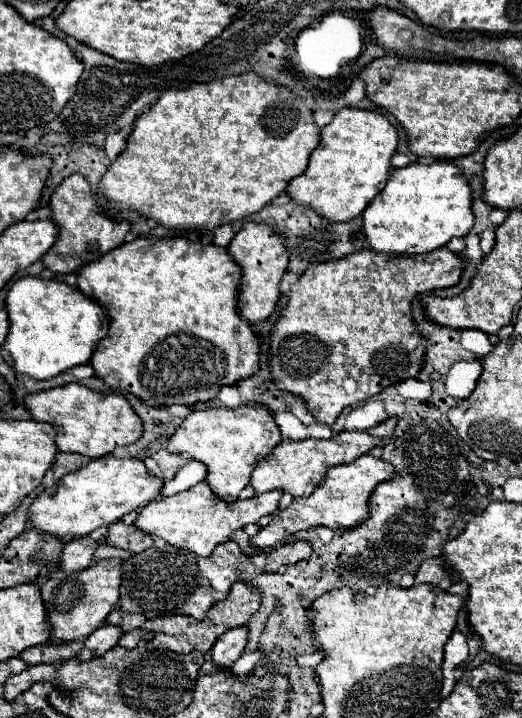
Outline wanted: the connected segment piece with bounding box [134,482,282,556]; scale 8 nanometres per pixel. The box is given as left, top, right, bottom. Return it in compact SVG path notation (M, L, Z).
M204 482L192 486L190 490L184 490L180 494L174 494L170 498L160 498L150 502L148 506L144 506L134 522L134 526L150 536L158 536L162 540L166 540L168 544L194 552L198 556L210 556L216 544L222 544L228 540L228 536L252 522L258 522L262 516L274 514L278 508L278 500L280 500L282 492L272 490L266 494L258 494L252 496L248 500L236 500L236 502L222 502L218 500L218 496L214 496L210 492L210 488L206 488Z

